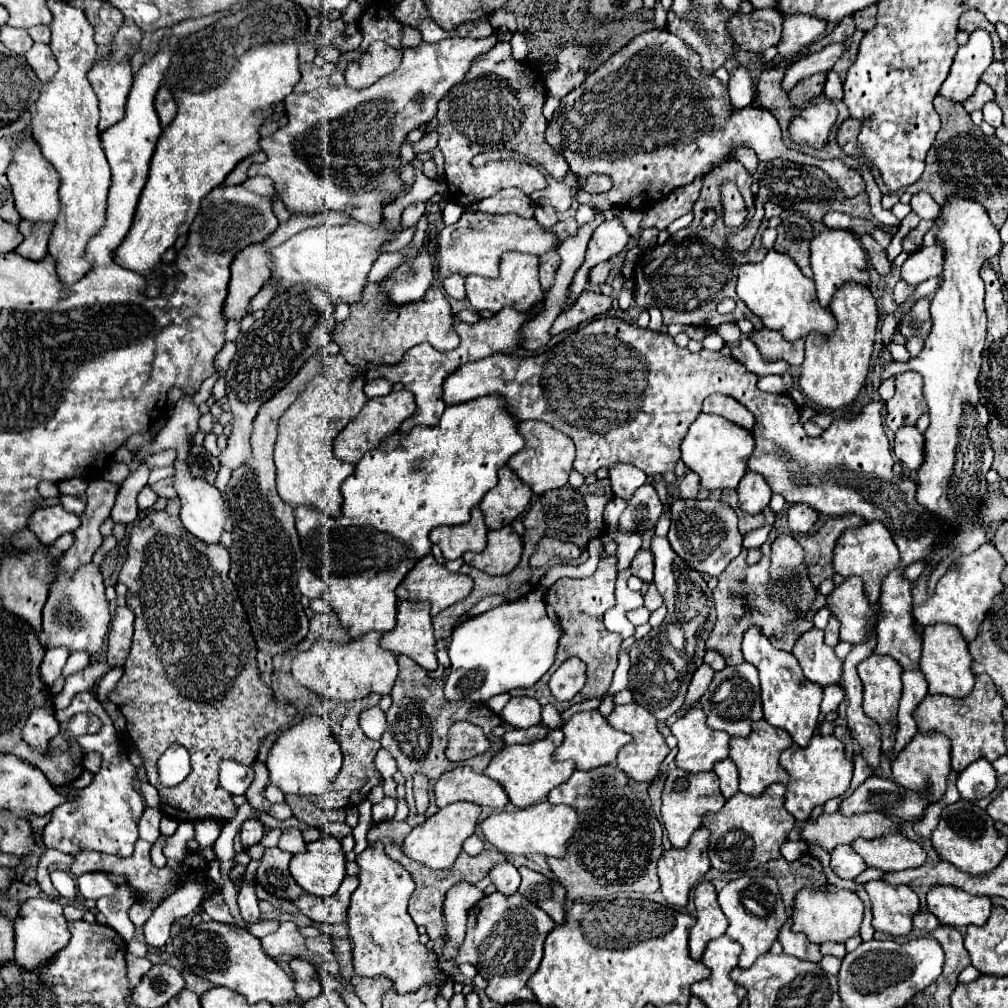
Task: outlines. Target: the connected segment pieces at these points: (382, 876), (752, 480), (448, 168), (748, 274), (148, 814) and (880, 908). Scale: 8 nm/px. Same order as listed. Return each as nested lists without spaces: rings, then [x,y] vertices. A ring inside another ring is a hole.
[[[379,841],[357,855],[357,865],[361,867],[359,887],[351,895],[347,919],[349,939],[353,941],[355,973],[361,977],[387,977],[393,981],[399,995],[415,993],[425,985],[443,987],[449,975],[439,979],[439,973],[443,973],[439,957],[427,945],[421,945],[417,925],[407,913],[407,901],[415,889],[411,875],[385,853]]]
[[[749,471],[739,487],[737,487],[737,495],[739,495],[739,509],[751,515],[763,513],[769,507],[771,501],[771,487],[767,485],[767,481],[763,479],[763,475]]]
[[[503,41],[497,43],[491,51],[479,55],[471,63],[471,69],[463,77],[463,81],[455,85],[445,95],[445,99],[439,101],[437,133],[439,149],[445,157],[445,183],[449,189],[449,201],[469,207],[509,187],[517,187],[527,195],[531,195],[537,189],[545,189],[547,181],[543,173],[529,163],[491,161],[481,167],[471,165],[471,159],[475,155],[493,149],[517,151],[527,159],[539,163],[543,169],[547,169],[553,179],[563,181],[563,177],[569,171],[569,165],[549,143],[545,143],[547,119],[541,113],[545,103],[545,89],[539,77],[541,75],[537,71],[533,71],[521,61],[515,61],[511,57],[509,41]],[[517,77],[535,77],[535,81],[525,85],[521,79],[519,93]]]
[[[775,249],[767,251],[763,261],[745,263],[739,267],[737,295],[763,321],[767,329],[779,331],[787,341],[805,339],[813,331],[829,337],[835,331],[835,317],[829,309],[823,309],[819,305],[813,279],[803,277],[795,261],[783,253],[777,253]]]
[[[145,809],[138,824],[139,838],[155,843],[159,837],[159,821],[161,821],[161,811],[159,809]]]
[[[867,881],[865,891],[869,893],[873,907],[873,927],[893,937],[907,935],[913,925],[913,917],[919,913],[919,897],[909,887],[889,887],[883,881]]]

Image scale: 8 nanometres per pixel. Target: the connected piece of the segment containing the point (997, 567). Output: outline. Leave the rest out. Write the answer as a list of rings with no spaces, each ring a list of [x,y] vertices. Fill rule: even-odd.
[[[985,543],[977,551],[963,555],[953,561],[951,569],[939,579],[935,593],[928,595],[927,581],[931,568],[927,567],[921,577],[913,583],[913,615],[915,621],[923,627],[935,623],[949,623],[959,627],[967,641],[973,641],[979,633],[979,627],[993,607],[993,599],[1003,591],[1005,583],[1001,581],[1001,573],[1005,569],[1005,559],[995,549],[995,545]]]

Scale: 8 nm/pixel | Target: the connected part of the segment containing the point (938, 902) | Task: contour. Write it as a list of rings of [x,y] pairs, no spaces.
[[[935,885],[927,893],[927,909],[943,923],[951,927],[983,925],[991,915],[989,897],[971,895],[955,885]]]

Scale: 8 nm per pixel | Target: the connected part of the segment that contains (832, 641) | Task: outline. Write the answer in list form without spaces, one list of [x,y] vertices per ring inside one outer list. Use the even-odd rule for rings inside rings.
[[[829,617],[829,625],[825,629],[825,641],[827,645],[837,645],[839,643],[839,621],[837,617]]]

